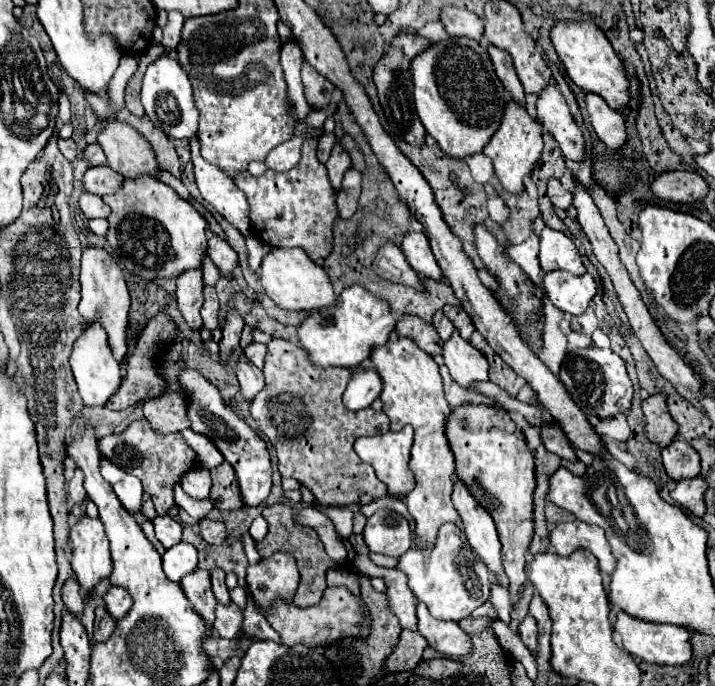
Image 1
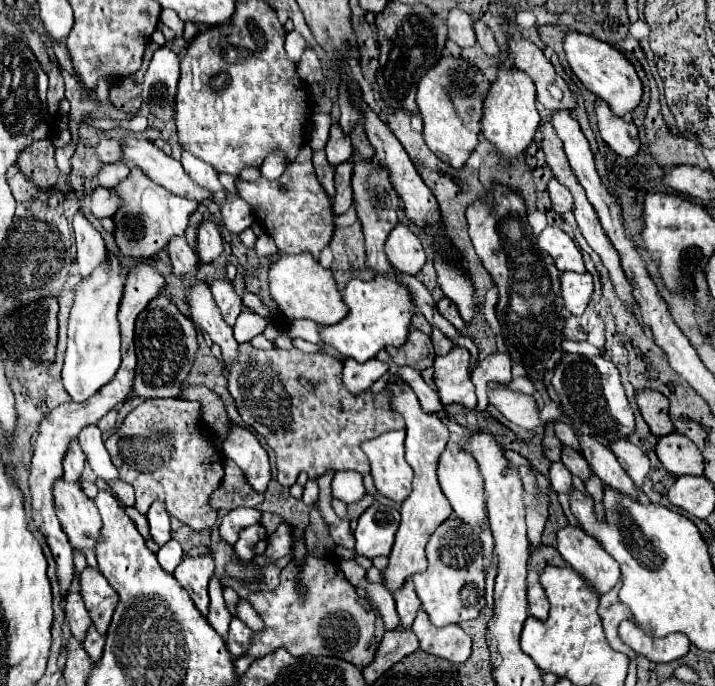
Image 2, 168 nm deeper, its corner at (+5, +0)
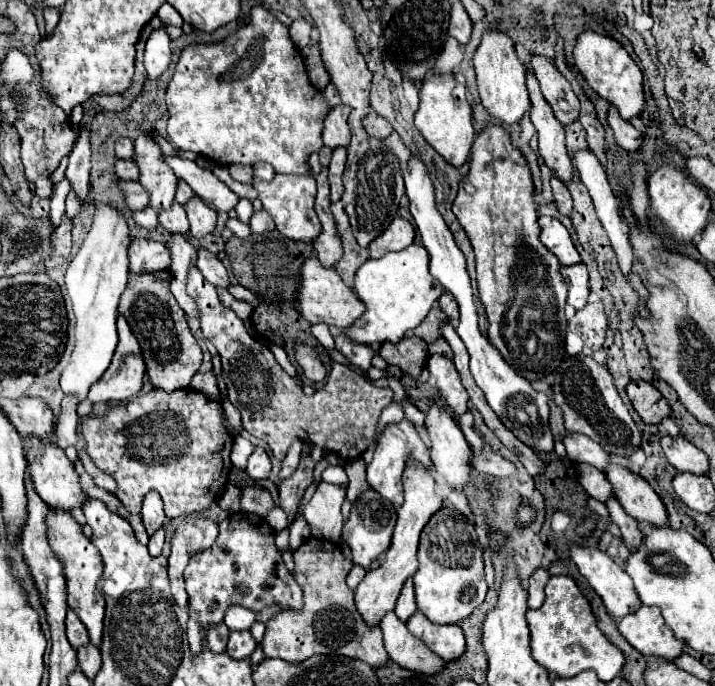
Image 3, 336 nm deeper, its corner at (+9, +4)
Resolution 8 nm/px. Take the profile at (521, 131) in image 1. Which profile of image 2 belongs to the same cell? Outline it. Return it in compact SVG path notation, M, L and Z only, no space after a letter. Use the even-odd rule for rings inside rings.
M501 63L497 67L497 79L491 83L491 89L487 91L481 125L483 135L495 145L501 157L511 161L531 145L541 117L535 107L535 83L531 83L531 77L515 67L505 67Z

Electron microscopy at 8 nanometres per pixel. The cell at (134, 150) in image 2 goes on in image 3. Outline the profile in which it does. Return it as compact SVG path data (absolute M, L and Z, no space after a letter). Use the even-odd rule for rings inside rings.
M163 157L163 161L173 169L179 179L183 179L193 189L197 197L201 197L217 211L231 211L237 205L239 197L211 171L197 167L195 161L185 161L181 157Z

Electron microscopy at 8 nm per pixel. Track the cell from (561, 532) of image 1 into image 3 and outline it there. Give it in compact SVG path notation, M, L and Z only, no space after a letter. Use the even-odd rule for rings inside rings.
M569 543L569 553L571 553L571 561L577 565L579 573L589 581L589 585L595 589L595 593L603 599L611 617L621 619L627 613L633 613L641 607L639 599L635 599L635 589L633 589L631 577L605 551L601 551L597 547L585 547L585 545Z

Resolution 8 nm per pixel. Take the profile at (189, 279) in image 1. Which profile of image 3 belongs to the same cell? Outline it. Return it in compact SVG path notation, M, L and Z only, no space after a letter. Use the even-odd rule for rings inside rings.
M175 203L175 207L171 207L171 211L165 211L163 215L159 215L159 225L171 235L189 233L189 221L185 215L185 209L179 203Z

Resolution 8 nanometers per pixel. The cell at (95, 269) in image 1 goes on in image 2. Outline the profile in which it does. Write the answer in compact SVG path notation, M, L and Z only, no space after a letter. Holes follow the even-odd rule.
M77 211L73 217L73 233L77 245L77 265L79 275L87 277L99 263L107 259L107 249L101 233L85 219L83 211Z

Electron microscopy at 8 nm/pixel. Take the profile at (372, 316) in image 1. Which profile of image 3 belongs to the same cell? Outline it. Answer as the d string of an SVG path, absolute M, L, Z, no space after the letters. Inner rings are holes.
M411 245L399 253L387 253L379 259L365 261L355 275L353 289L367 309L351 327L343 329L343 335L349 337L349 341L363 345L385 341L399 343L407 331L415 329L423 321L443 293L441 283L429 273L427 251L423 251L421 245Z

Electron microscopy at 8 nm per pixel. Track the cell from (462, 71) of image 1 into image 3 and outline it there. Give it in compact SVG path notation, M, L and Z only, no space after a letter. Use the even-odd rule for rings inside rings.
M439 73L429 75L421 81L419 87L419 109L415 113L415 127L421 131L425 141L451 165L461 167L471 151L471 145L475 141L475 129L473 129L473 117L471 107L465 99L467 87L457 81L453 73Z

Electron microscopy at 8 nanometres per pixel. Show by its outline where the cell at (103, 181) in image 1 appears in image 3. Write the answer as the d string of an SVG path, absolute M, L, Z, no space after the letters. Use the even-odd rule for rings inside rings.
M117 159L115 161L115 175L119 177L119 179L123 179L123 181L135 181L139 175L137 175L137 167L135 167L135 163L133 161L125 161L125 159Z

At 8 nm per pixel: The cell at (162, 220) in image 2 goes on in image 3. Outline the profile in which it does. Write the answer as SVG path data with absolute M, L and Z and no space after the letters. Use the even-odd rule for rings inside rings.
M141 135L135 139L133 161L139 167L139 183L151 195L149 207L155 213L171 209L171 205L175 203L175 193L179 183L175 173L163 167L161 157L163 153L159 145L153 141L153 135Z

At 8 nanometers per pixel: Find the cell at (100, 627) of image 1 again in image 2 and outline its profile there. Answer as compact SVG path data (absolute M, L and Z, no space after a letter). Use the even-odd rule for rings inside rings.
M91 625L87 631L87 637L83 641L83 649L87 651L87 655L91 657L91 661L95 663L95 659L99 659L99 655L103 655L103 645L105 645L105 637L99 635L95 631L95 627Z

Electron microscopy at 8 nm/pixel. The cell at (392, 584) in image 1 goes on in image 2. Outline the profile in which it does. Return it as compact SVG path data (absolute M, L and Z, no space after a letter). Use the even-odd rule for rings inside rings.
M409 579L405 585L403 585L403 589L399 589L397 593L393 593L393 597L395 597L395 603L397 603L397 613L399 613L399 617L401 617L401 627L403 629L411 629L411 625L413 625L413 619L415 619L415 615L417 615L417 611L419 611L419 597L417 597L417 593L415 593L415 587L413 587L413 581Z

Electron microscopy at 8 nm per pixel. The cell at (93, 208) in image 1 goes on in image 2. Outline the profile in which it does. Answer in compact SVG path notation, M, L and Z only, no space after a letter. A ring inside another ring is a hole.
M97 187L93 191L93 197L91 197L93 215L97 215L99 219L101 217L113 217L117 209L119 209L119 195L115 195L113 189Z

